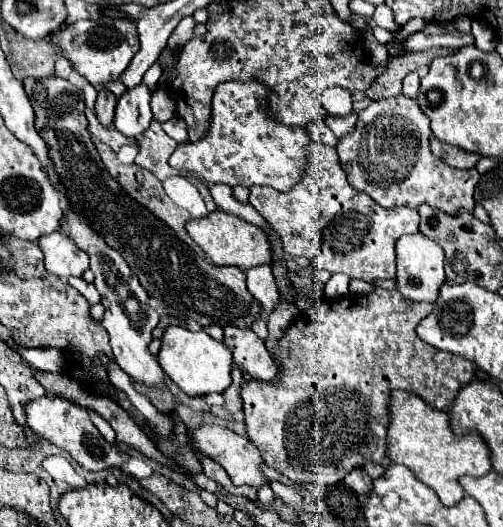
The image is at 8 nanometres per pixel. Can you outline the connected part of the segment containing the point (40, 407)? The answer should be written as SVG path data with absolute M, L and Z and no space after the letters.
M44 396L40 400L34 400L32 404L28 404L26 408L26 416L28 416L28 426L36 432L41 438L64 448L66 452L70 452L70 456L82 464L86 470L106 470L112 466L122 466L128 460L128 454L120 452L116 446L110 446L102 434L98 432L98 428L90 422L86 408L66 400L66 398L58 398L58 396Z

